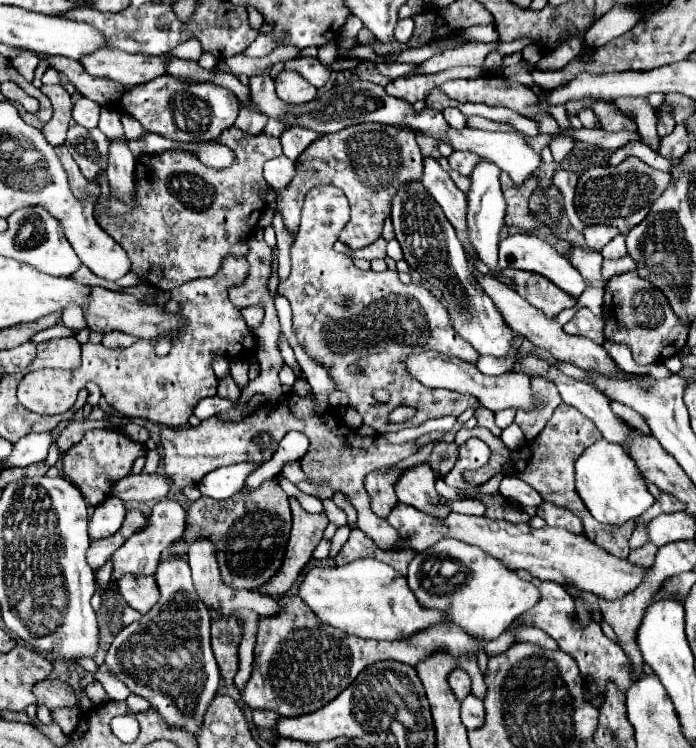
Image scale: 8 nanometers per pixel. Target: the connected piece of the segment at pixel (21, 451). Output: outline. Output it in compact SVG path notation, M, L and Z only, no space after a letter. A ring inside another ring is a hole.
M30 433L30 435L22 437L14 445L12 453L2 461L4 469L28 467L28 465L40 463L42 459L46 459L52 441L54 441L54 437L50 433Z

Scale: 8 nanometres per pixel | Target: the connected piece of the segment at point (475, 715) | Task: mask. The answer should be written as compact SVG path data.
M468 695L462 701L462 723L468 731L478 729L480 725L484 725L484 707L482 701L476 699L474 695Z

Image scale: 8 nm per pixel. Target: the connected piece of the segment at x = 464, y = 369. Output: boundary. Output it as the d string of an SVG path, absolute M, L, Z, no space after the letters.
M424 351L424 353L416 353L416 355L408 355L404 359L404 365L406 365L406 371L412 377L416 377L422 385L426 385L430 389L444 387L450 391L474 395L490 411L500 411L500 409L508 409L508 407L530 411L536 407L532 391L530 391L530 377L520 371L510 371L510 373L504 373L498 377L488 377L488 375L482 375L476 365L462 361L458 357L438 353L438 351Z

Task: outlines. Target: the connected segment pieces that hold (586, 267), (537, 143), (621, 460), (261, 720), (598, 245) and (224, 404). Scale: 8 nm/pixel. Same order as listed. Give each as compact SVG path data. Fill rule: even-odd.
M570 245L570 263L580 271L580 275L592 283L592 287L604 287L602 283L602 255L584 247Z
M537 135L535 137L525 136L526 142L538 153L541 155L541 150L544 147L549 146L550 137L547 135Z
M604 439L594 443L576 459L576 493L596 521L610 525L634 521L654 505L654 497L648 491L646 479L638 473L636 463L626 455L622 445Z
M268 709L254 711L254 725L256 727L268 727L268 729L272 729L276 725L276 719L278 719L278 715L274 711L268 711Z
M586 227L586 241L592 249L596 251L602 251L602 247L612 241L620 231L614 229L614 227Z
M206 397L206 399L200 399L196 403L196 407L194 407L192 413L198 419L208 419L208 417L220 413L220 411L230 409L230 407L234 407L234 402L228 401L228 399L222 399L222 397Z

